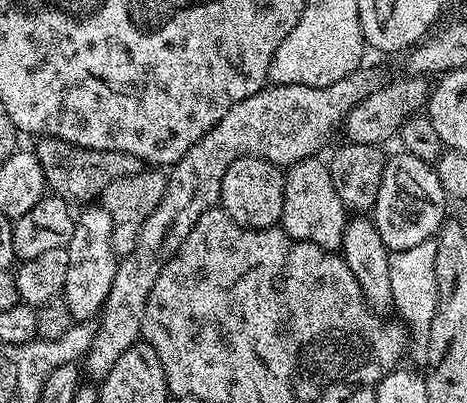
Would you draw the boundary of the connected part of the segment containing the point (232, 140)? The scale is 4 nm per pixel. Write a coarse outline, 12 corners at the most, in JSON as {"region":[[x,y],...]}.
{"region":[[267,85],[173,164],[117,264],[83,360],[105,379],[141,339],[159,273],[243,157],[314,158],[382,86]]}

